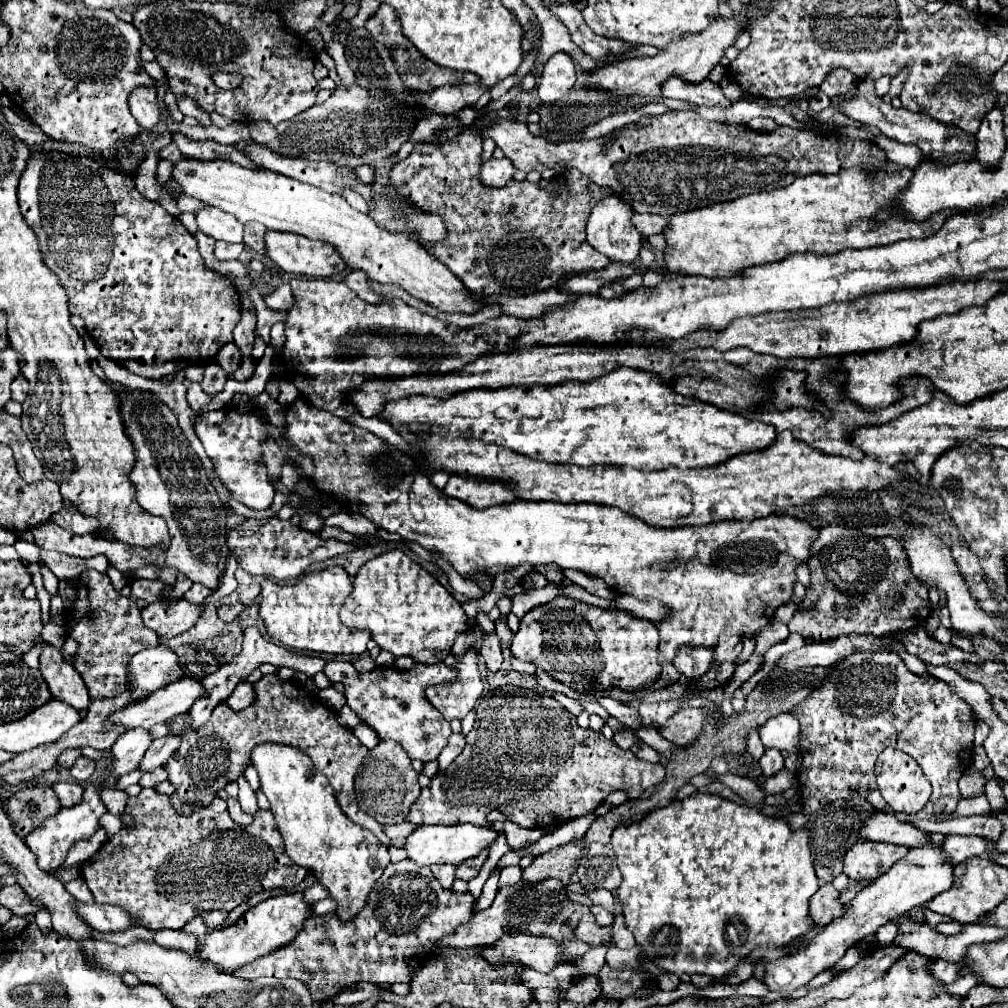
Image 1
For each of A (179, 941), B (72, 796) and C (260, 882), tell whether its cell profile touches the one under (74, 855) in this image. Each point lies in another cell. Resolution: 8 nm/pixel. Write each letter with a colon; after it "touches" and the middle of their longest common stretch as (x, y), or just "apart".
A: apart
B: apart
C: touches (94, 853)

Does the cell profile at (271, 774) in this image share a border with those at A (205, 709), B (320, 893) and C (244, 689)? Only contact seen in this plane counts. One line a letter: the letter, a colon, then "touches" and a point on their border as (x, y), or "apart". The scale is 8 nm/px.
A: apart
B: touches (323, 886)
C: apart

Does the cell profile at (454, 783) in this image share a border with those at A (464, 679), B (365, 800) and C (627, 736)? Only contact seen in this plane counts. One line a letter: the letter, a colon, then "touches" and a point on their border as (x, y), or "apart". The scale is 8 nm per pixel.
A: touches (476, 701)
B: touches (412, 805)
C: touches (619, 746)

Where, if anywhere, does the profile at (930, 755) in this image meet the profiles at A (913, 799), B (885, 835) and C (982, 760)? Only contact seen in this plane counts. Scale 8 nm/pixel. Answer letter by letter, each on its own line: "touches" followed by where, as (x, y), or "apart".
A: touches (920, 768)
B: touches (883, 811)
C: touches (971, 756)

